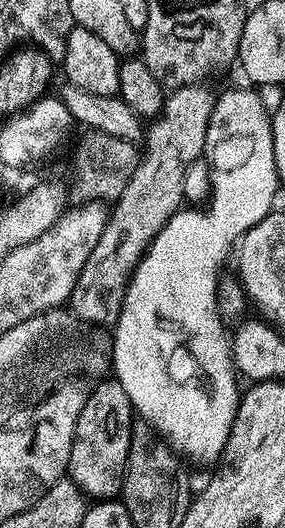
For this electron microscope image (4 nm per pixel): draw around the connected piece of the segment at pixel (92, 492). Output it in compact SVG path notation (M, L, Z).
M120 383L109 384L102 384L91 394L78 416L71 443L67 477L89 499L113 499L120 494L129 467L129 452L133 450L135 440L135 410L129 402L127 391Z

